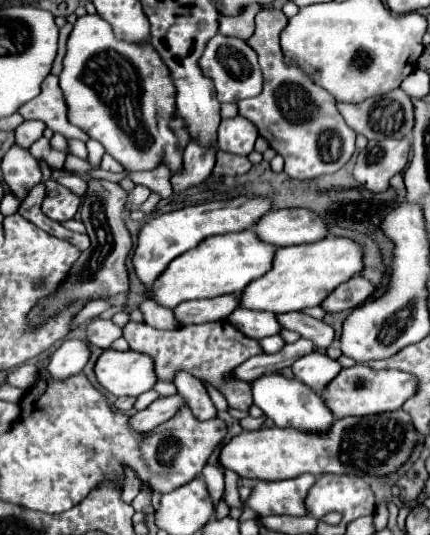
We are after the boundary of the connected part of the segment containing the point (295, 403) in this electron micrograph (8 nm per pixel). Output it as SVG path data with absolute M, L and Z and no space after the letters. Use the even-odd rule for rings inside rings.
M261 375L253 381L253 401L263 413L273 419L275 427L291 427L303 433L315 433L315 435L327 435L331 429L331 423L335 423L335 417L325 407L323 399L311 391L305 383L295 379L285 379L281 375Z

